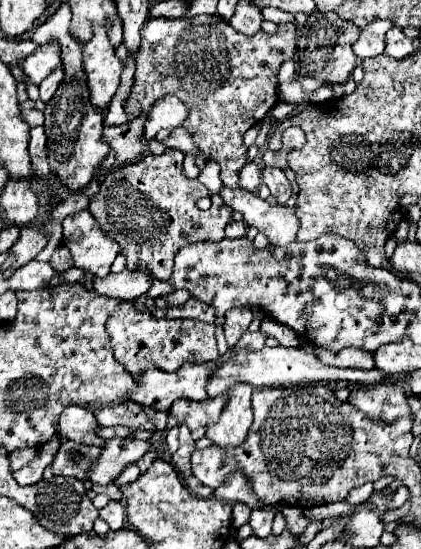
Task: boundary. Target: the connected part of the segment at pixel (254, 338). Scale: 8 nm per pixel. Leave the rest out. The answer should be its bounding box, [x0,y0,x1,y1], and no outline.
[221,331,267,359]

